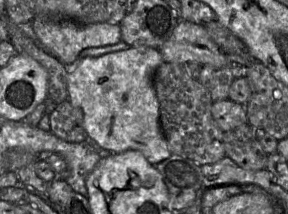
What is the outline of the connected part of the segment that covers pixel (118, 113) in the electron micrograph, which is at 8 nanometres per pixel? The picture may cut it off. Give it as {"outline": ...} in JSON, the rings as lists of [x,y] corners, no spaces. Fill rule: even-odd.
{"outline":[[[130,46],[126,50],[76,60],[66,65],[68,100],[83,113],[83,127],[88,139],[110,153],[140,151],[153,166],[167,159],[171,152],[160,126],[159,103],[153,85],[155,70],[164,62],[158,49]]]}

